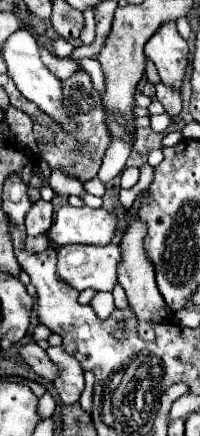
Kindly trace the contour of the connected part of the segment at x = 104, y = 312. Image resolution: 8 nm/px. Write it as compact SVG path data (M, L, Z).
M96 293L94 299L90 301L90 305L94 307L96 315L104 319L114 311L114 297L112 297L112 293Z

